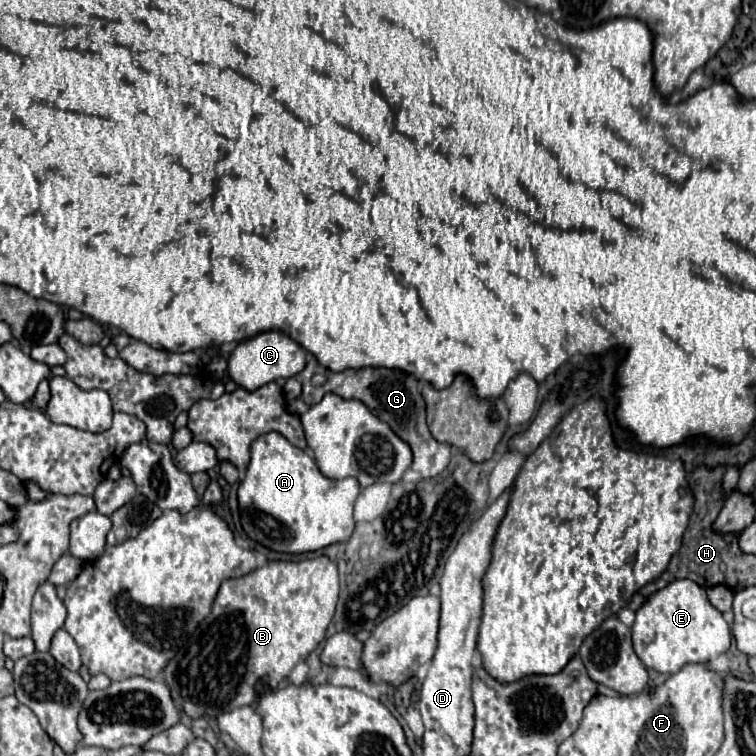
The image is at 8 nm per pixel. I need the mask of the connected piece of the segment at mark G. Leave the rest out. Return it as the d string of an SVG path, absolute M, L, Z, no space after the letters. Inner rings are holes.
M310 357L310 359L308 359L308 363L306 363L306 367L304 367L304 371L300 371L300 377L302 377L302 401L304 401L306 405L314 405L314 403L318 403L318 401L320 401L320 399L322 399L326 393L336 393L336 395L340 395L340 397L344 397L344 399L358 399L358 401L362 401L362 403L364 403L364 405L366 405L366 407L368 407L368 409L370 409L370 411L372 411L372 413L374 413L374 415L376 415L380 421L388 423L388 425L390 425L390 429L392 429L392 431L394 431L394 433L396 433L396 435L398 435L398 437L400 437L404 443L408 443L408 445L410 445L410 449L412 449L412 455L414 455L412 469L414 469L414 471L418 471L418 473L420 473L424 479L436 477L436 475L440 475L440 473L442 473L442 471L448 467L448 461L450 461L452 449L450 449L450 445L448 445L448 443L440 443L440 441L436 441L436 439L432 437L432 433L430 433L430 429L428 429L428 425L426 425L426 403L424 403L424 397L420 395L420 389L418 389L418 383L420 383L420 381L418 381L414 375L408 375L406 371L400 371L400 369L386 369L386 367L362 367L362 369L344 369L344 371L338 371L338 373L334 373L334 371L330 371L330 369L320 369L320 367L316 367L316 365L318 365L318 363L316 363L316 361ZM318 369L320 369L320 371L322 371L322 373L328 377L328 381L326 381L324 385L320 385L320 387L314 387L314 385L310 383L310 379L312 379L312 373L316 373Z

